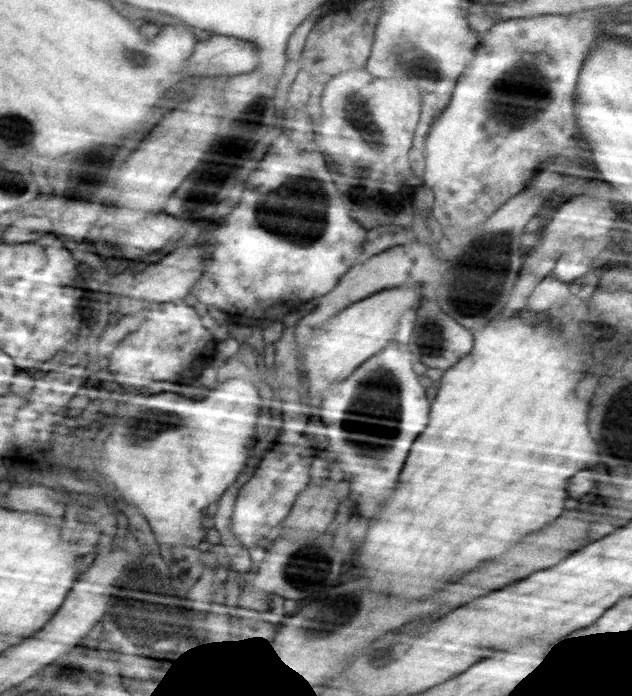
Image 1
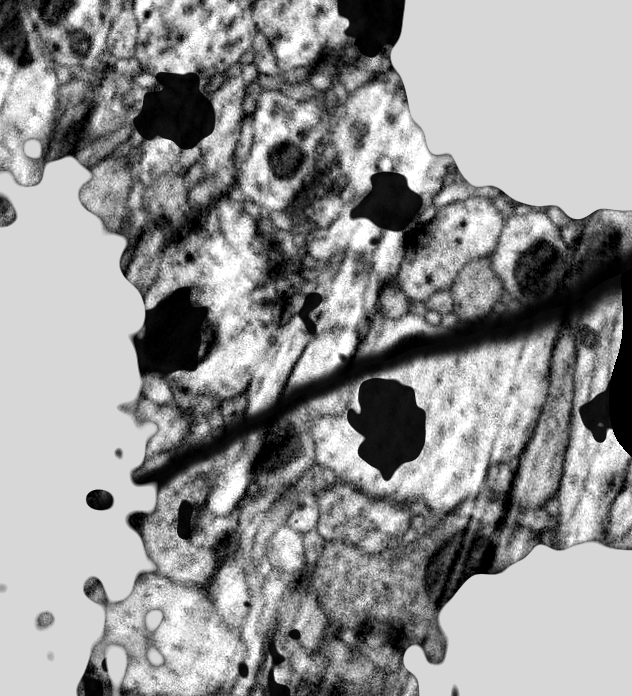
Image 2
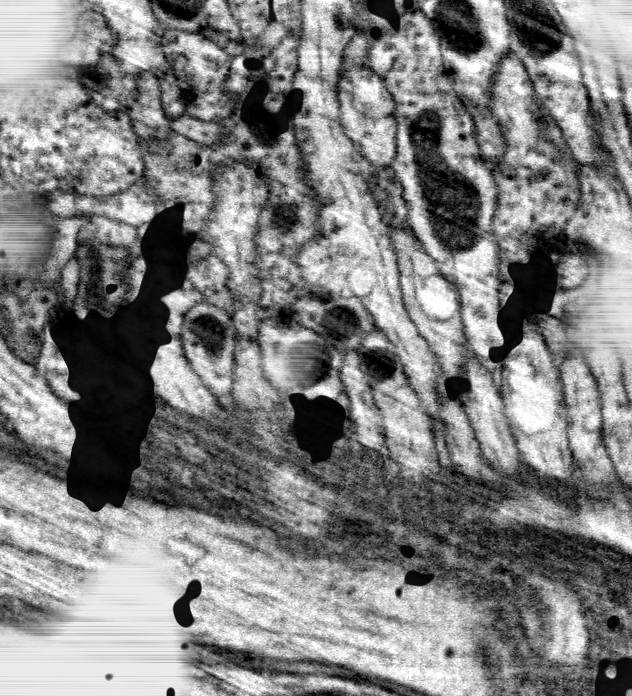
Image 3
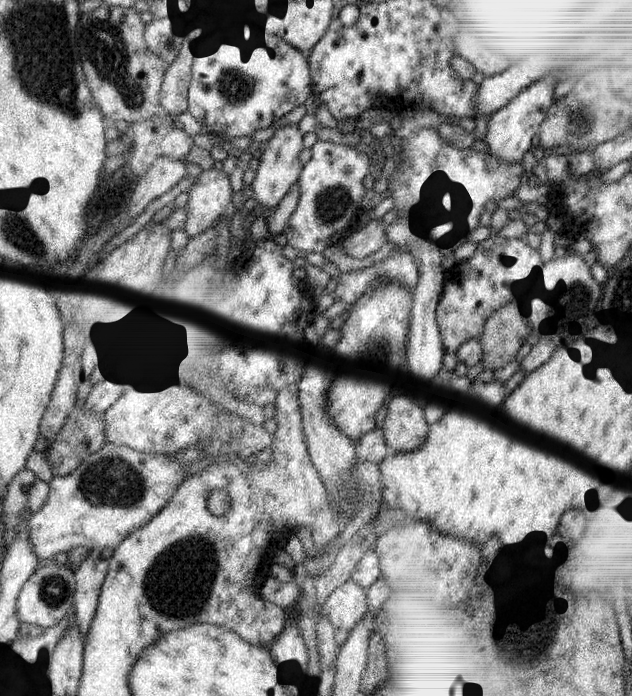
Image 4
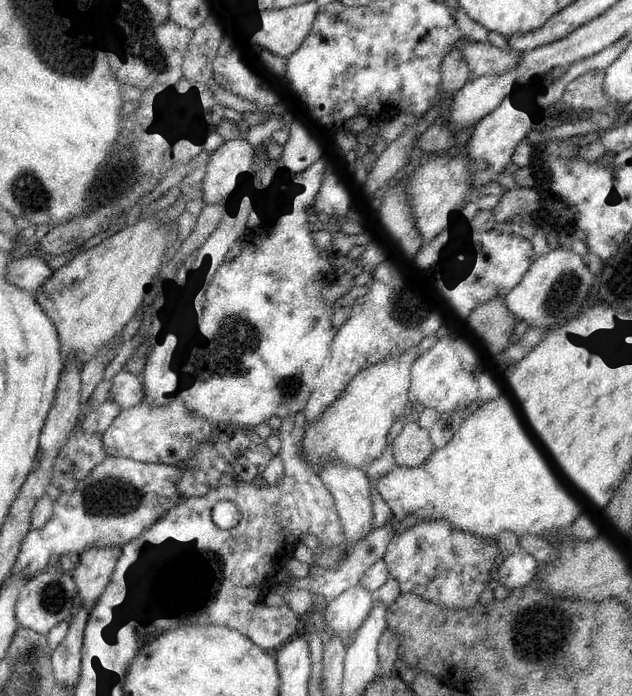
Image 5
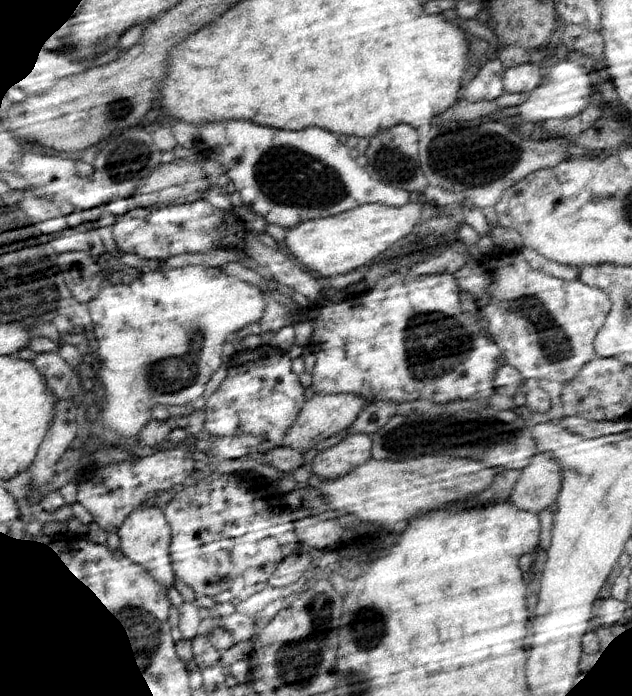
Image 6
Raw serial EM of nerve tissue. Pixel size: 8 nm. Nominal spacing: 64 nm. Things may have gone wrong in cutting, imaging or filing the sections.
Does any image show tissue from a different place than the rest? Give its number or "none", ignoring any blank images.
3

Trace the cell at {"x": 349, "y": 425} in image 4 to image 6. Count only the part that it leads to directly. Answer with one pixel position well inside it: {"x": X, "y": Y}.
{"x": 352, "y": 240}

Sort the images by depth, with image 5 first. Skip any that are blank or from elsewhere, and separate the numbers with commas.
5, 4, 2, 1, 6

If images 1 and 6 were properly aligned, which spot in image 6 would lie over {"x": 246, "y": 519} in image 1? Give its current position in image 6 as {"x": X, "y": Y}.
{"x": 144, "y": 238}

